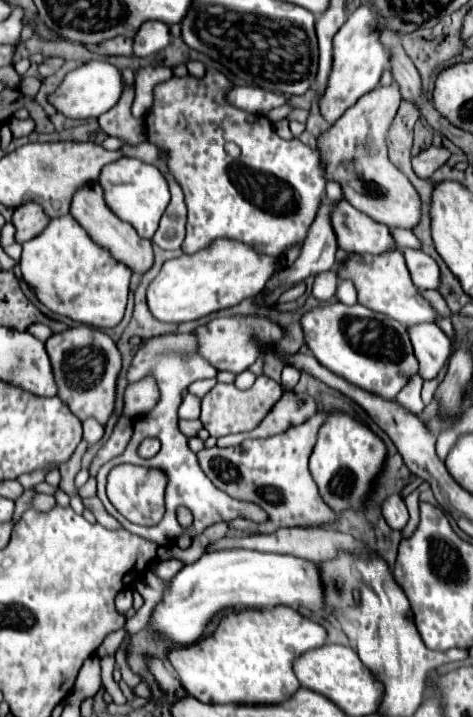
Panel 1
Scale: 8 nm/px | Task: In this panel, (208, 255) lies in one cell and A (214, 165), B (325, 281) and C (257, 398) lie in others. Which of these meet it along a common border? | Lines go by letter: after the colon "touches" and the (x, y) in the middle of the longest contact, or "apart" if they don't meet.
A: touches (238, 242)
B: apart
C: apart

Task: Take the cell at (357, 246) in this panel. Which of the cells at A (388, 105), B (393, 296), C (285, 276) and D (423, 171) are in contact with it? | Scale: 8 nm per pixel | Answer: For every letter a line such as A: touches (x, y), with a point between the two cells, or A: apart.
A: touches (369, 216)
B: touches (373, 254)
C: touches (332, 224)
D: apart

